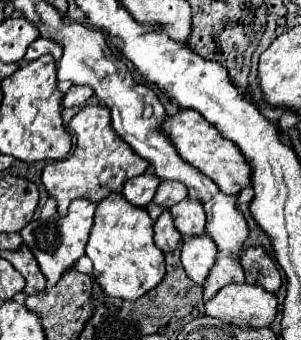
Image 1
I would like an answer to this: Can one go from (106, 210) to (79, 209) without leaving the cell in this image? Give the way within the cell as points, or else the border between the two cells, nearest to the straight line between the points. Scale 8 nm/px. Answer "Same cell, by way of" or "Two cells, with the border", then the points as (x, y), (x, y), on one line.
Two cells, with the border (86, 255), (85, 249), (88, 240), (90, 239), (91, 227), (94, 225), (94, 216), (97, 203)

